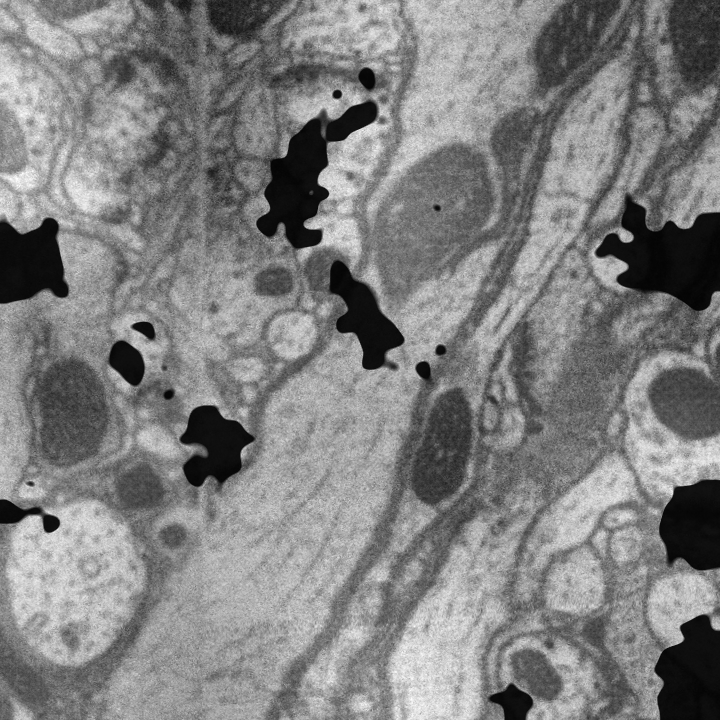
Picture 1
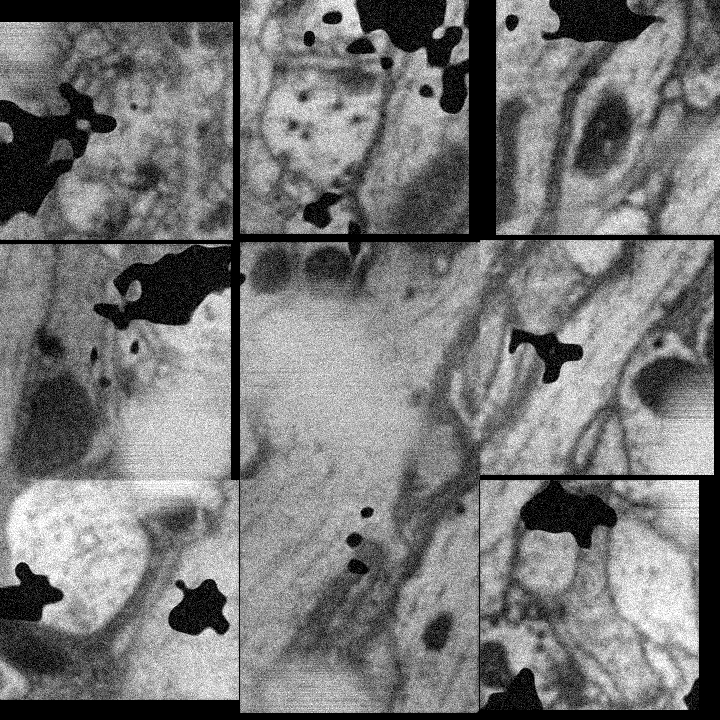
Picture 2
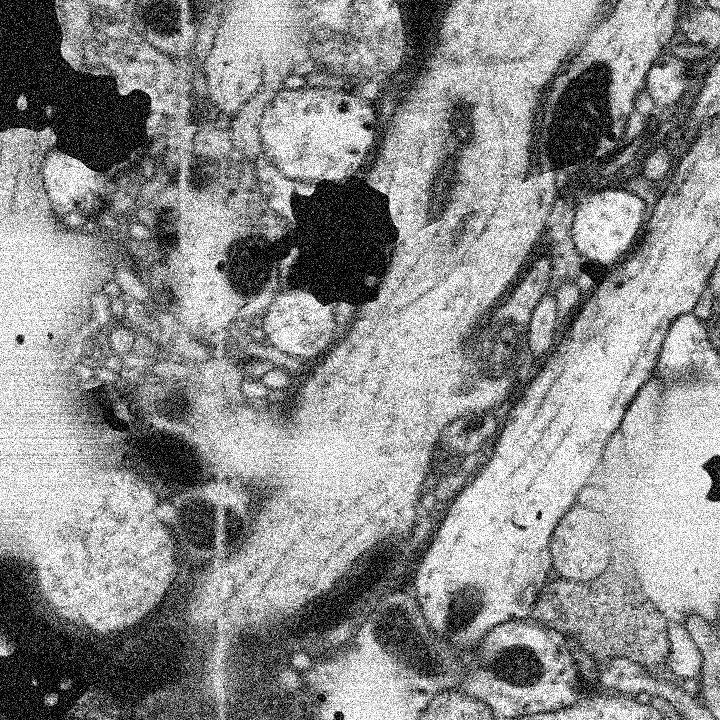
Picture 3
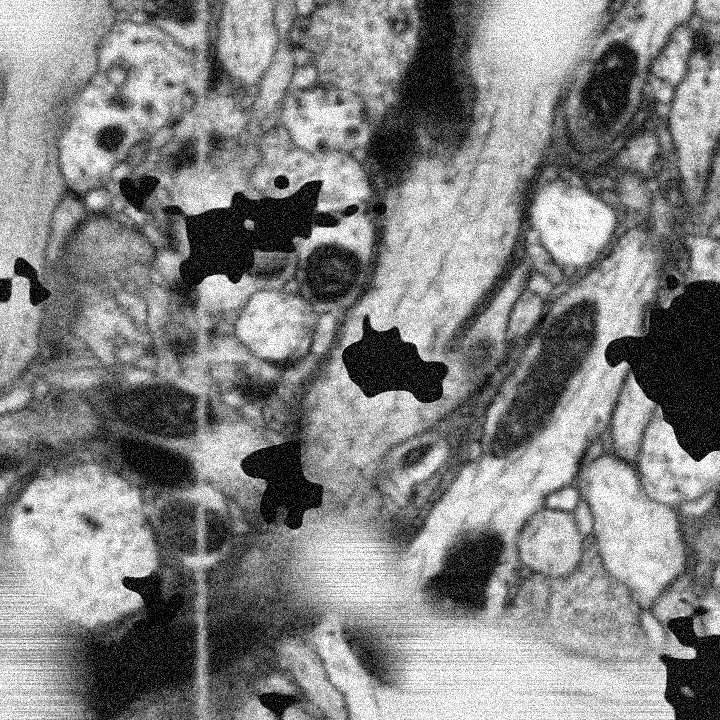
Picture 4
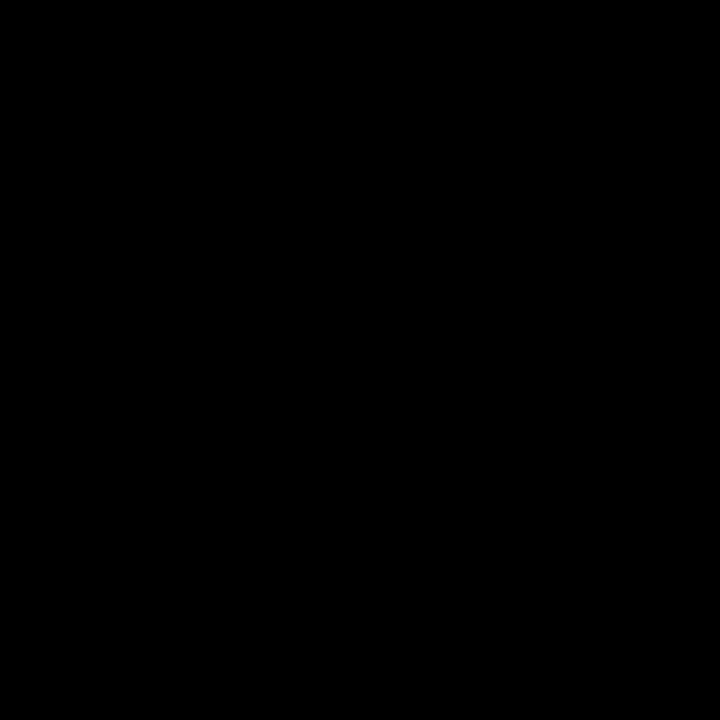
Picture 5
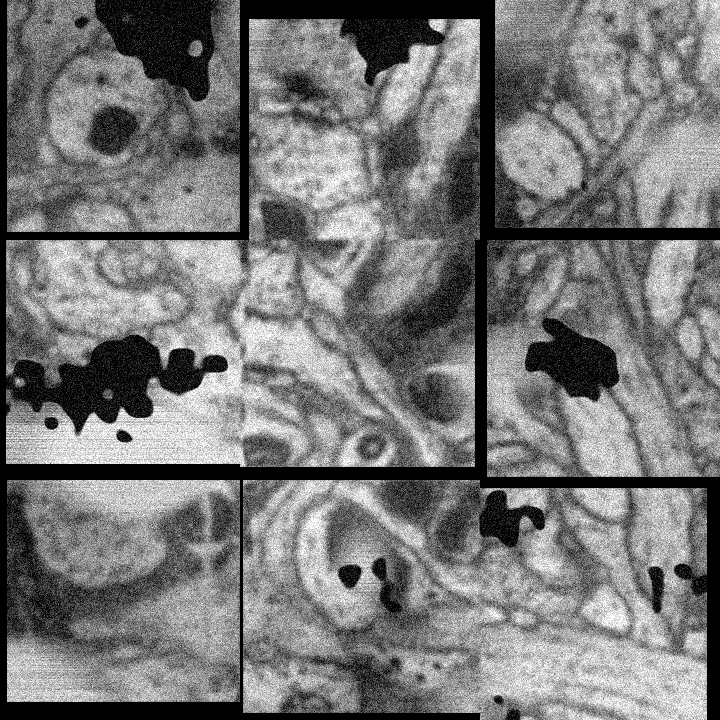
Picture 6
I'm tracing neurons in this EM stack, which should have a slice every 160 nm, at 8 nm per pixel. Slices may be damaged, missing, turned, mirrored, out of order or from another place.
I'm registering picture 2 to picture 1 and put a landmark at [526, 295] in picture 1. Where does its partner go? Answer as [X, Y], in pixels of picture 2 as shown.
[519, 290]

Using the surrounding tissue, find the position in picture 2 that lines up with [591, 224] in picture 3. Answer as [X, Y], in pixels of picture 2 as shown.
[589, 227]

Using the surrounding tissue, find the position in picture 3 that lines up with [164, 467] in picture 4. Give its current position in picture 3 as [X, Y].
[182, 458]

